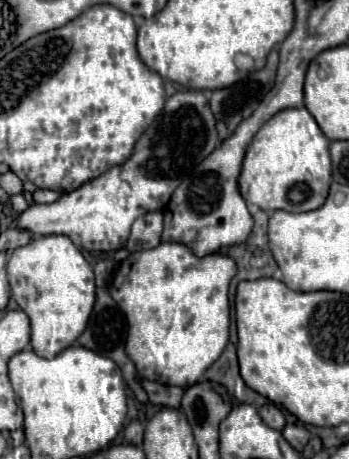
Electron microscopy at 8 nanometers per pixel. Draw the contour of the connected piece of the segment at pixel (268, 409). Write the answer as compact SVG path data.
M265 403L265 405L259 409L259 415L261 415L261 419L263 419L269 427L273 427L273 429L277 429L277 431L281 431L283 425L285 425L285 415L283 415L281 409L279 409L277 405L273 405L273 403Z

